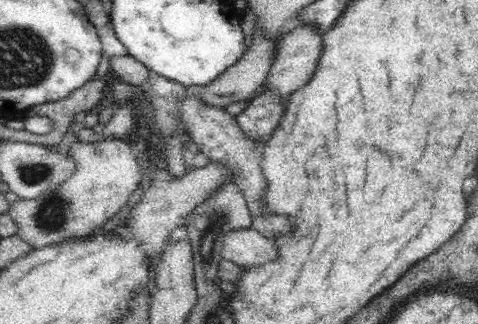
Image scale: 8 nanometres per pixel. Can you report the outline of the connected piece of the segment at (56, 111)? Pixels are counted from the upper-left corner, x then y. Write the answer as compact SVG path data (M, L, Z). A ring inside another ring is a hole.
M106 77L103 81L92 81L92 79L86 84L82 85L80 89L76 89L71 92L70 95L66 97L62 97L61 99L53 102L53 103L43 103L36 104L33 107L29 107L22 111L22 116L45 116L52 121L54 121L54 128L50 134L46 134L45 136L28 136L28 140L26 140L27 144L40 144L41 146L52 146L56 147L60 144L62 138L65 133L69 130L69 126L74 122L75 115L82 111L90 111L91 109L96 108L100 103L103 103L104 100L102 98L102 87L104 86Z

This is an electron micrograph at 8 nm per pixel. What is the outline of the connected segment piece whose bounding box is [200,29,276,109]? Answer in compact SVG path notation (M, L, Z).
M255 29L251 49L242 54L237 64L226 68L218 79L208 84L200 100L222 109L231 102L251 99L270 70L275 44L276 39L266 41L262 31Z

